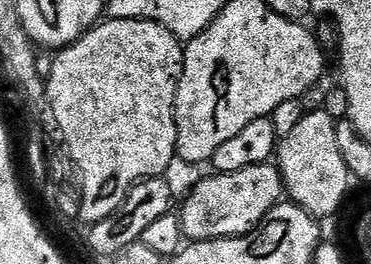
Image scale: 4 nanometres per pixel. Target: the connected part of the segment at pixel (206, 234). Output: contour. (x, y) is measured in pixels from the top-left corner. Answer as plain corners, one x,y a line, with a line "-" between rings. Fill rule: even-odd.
271,162
258,164
236,172
211,174
208,180
201,181
188,194
178,218
183,223
184,237
191,242
244,236
262,224
284,196
283,179
278,167

